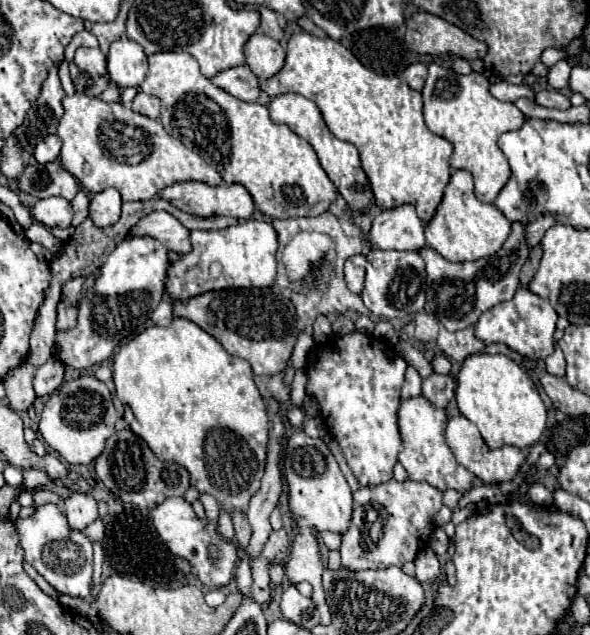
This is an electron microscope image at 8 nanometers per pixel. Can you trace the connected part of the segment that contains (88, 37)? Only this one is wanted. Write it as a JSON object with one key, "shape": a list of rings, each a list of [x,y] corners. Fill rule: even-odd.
{"shape":[[[85,29],[79,31],[79,33],[71,39],[71,43],[65,47],[65,61],[67,61],[67,63],[71,63],[73,55],[75,55],[75,51],[77,51],[79,47],[99,47],[99,43],[97,43],[97,39],[95,39],[93,33],[89,33],[89,31],[85,31]]]}

